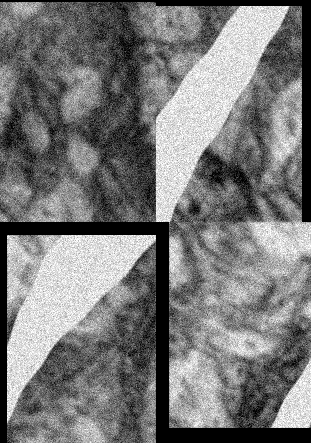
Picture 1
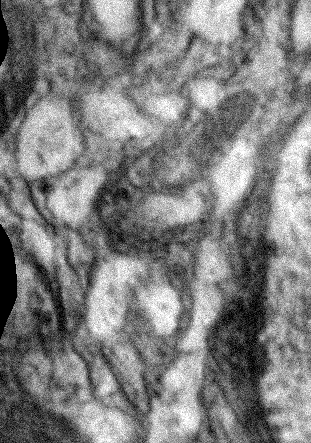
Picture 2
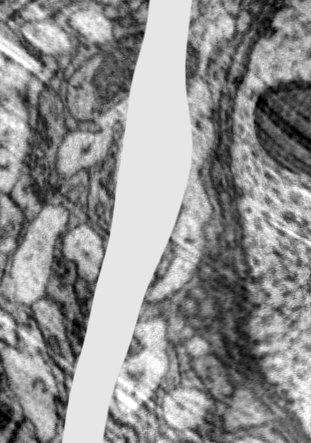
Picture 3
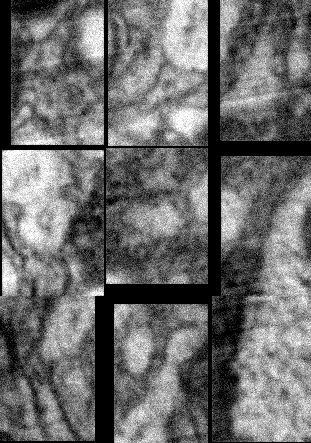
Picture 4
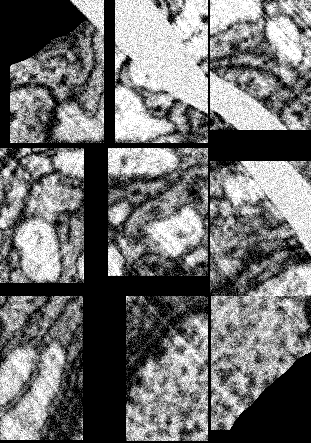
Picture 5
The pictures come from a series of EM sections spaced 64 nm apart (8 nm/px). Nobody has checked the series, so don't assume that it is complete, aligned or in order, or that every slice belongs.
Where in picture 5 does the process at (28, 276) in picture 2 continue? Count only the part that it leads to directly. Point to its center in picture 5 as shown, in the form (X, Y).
(22, 119)

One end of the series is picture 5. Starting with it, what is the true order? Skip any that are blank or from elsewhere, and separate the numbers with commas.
5, 1, 4, 2, 3

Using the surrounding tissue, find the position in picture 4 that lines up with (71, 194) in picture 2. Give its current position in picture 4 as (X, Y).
(44, 222)

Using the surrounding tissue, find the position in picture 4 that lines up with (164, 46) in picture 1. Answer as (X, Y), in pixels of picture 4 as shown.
(26, 243)

